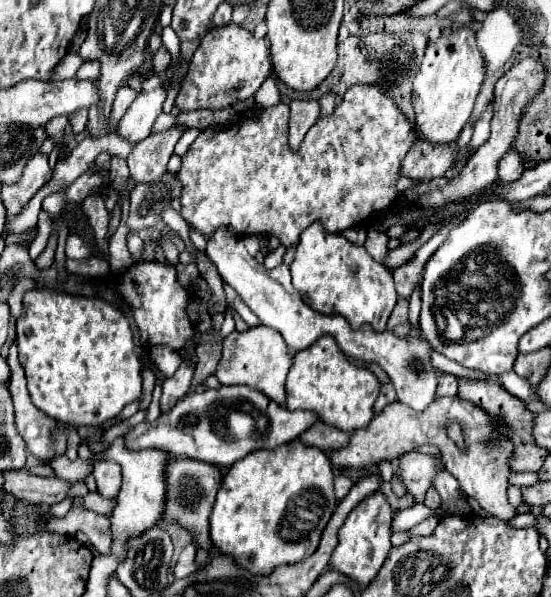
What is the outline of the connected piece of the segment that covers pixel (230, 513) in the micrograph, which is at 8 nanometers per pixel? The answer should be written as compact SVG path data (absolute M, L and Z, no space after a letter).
M296 439L274 451L252 451L234 463L222 479L210 513L210 541L220 553L234 557L238 567L254 575L270 575L278 565L294 565L316 551L322 531L336 509L332 483L332 463L318 447L308 447Z

